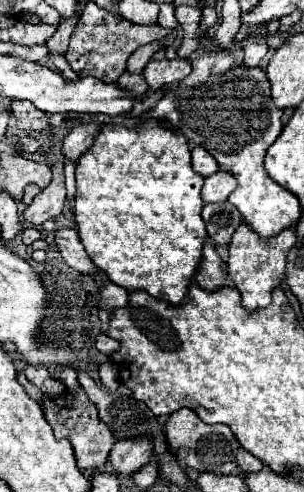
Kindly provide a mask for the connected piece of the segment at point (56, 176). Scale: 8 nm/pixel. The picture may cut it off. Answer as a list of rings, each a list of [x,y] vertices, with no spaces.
[[[52,164],[52,182],[34,198],[34,202],[24,210],[26,222],[40,226],[46,220],[56,220],[64,210],[66,188],[64,188],[64,164]]]

